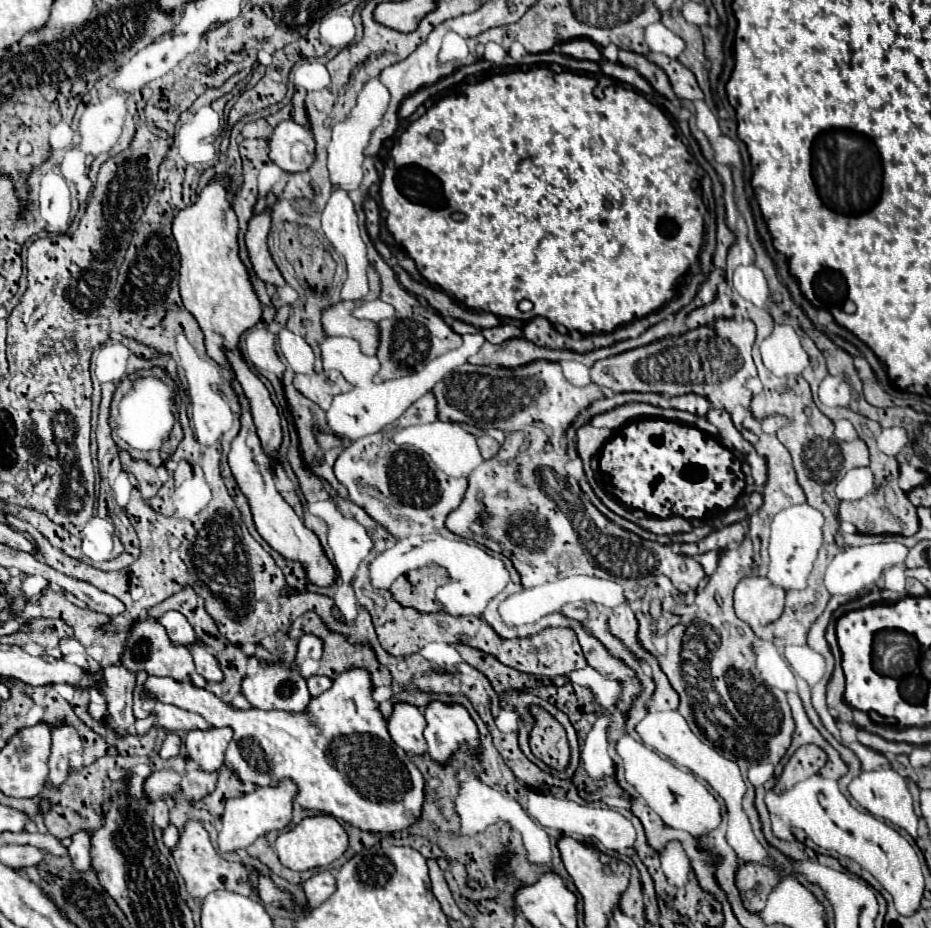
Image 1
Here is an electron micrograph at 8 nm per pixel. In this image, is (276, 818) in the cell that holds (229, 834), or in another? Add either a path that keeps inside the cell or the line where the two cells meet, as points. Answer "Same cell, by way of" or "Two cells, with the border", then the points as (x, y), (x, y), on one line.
Same cell, by way of (250, 820)

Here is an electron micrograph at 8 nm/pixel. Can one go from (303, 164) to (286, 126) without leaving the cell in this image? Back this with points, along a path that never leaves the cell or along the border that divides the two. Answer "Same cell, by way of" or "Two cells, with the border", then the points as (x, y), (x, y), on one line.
Same cell, by way of (288, 164)

